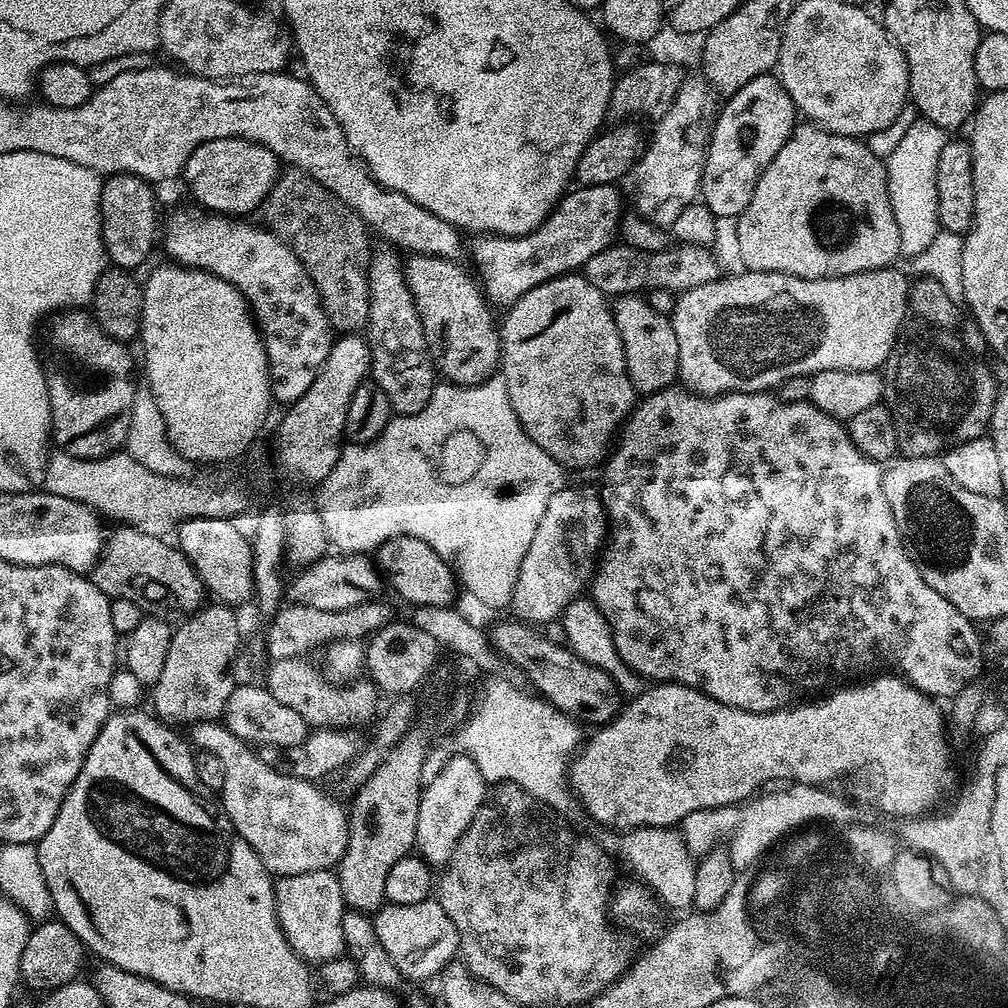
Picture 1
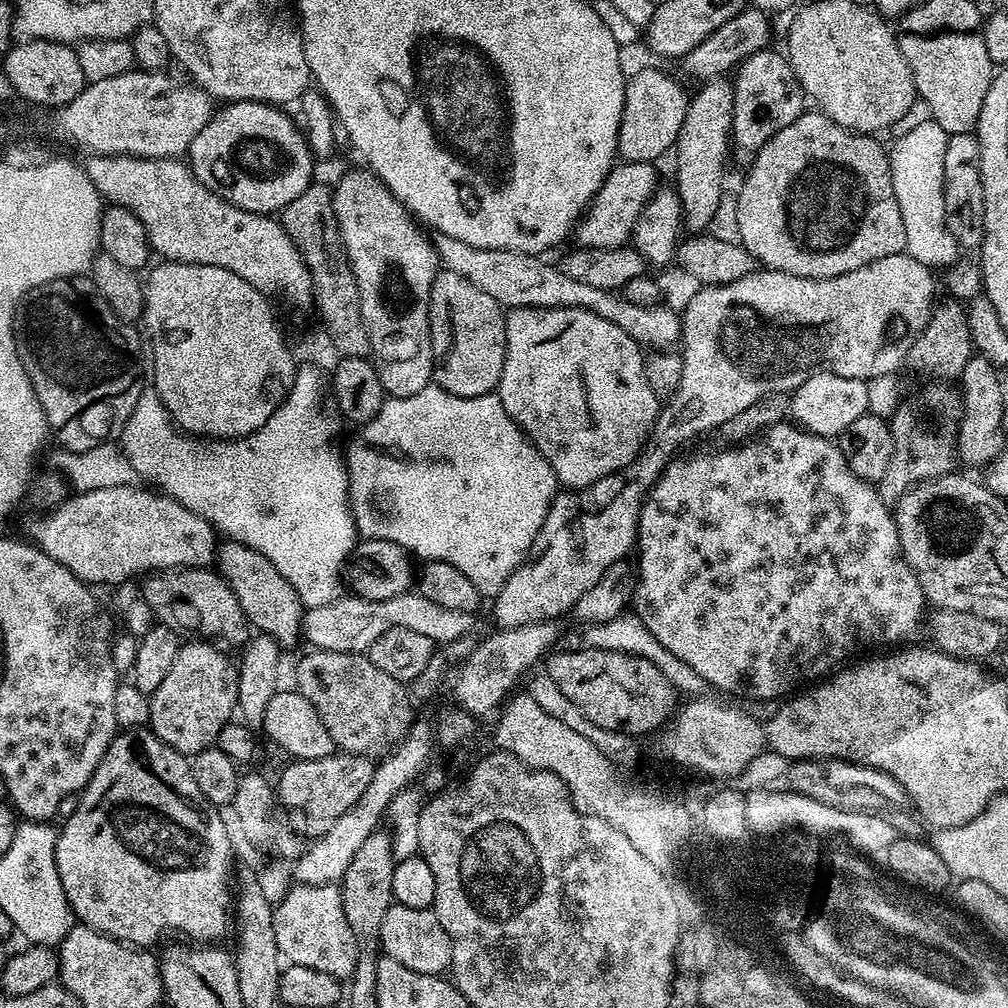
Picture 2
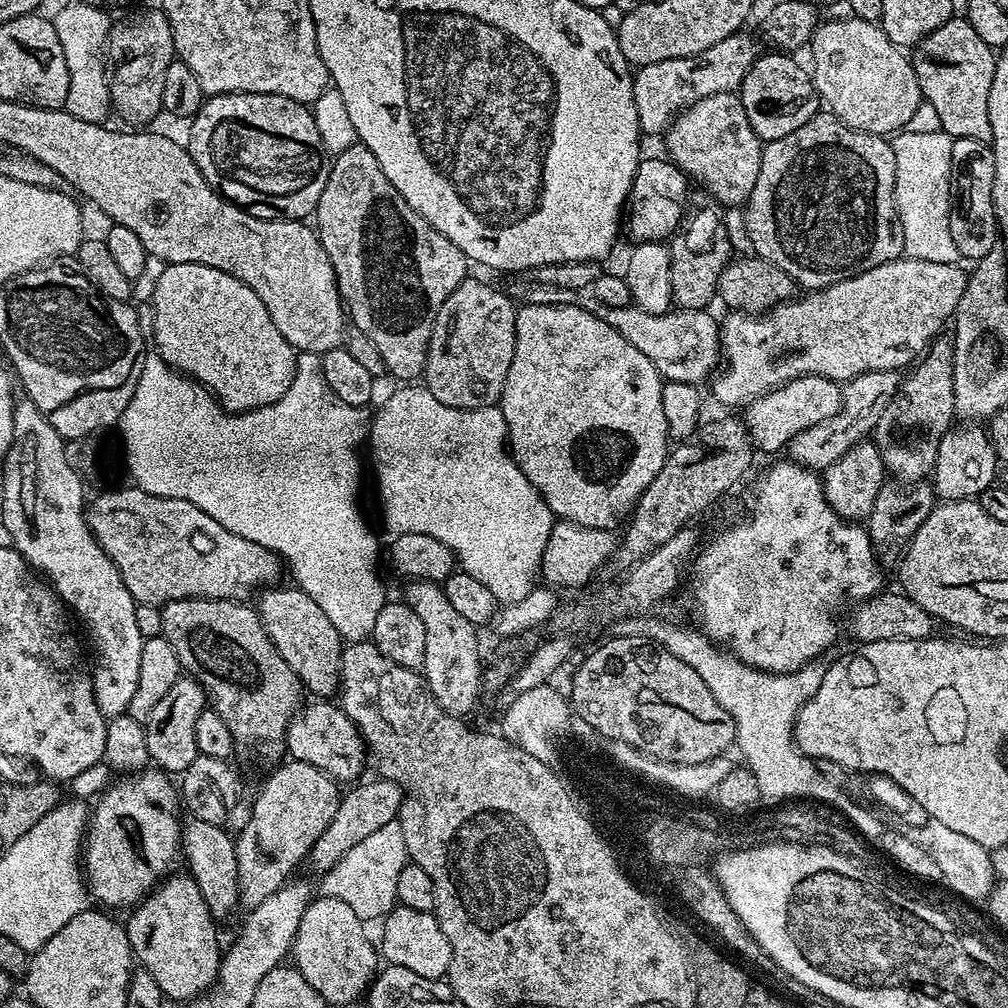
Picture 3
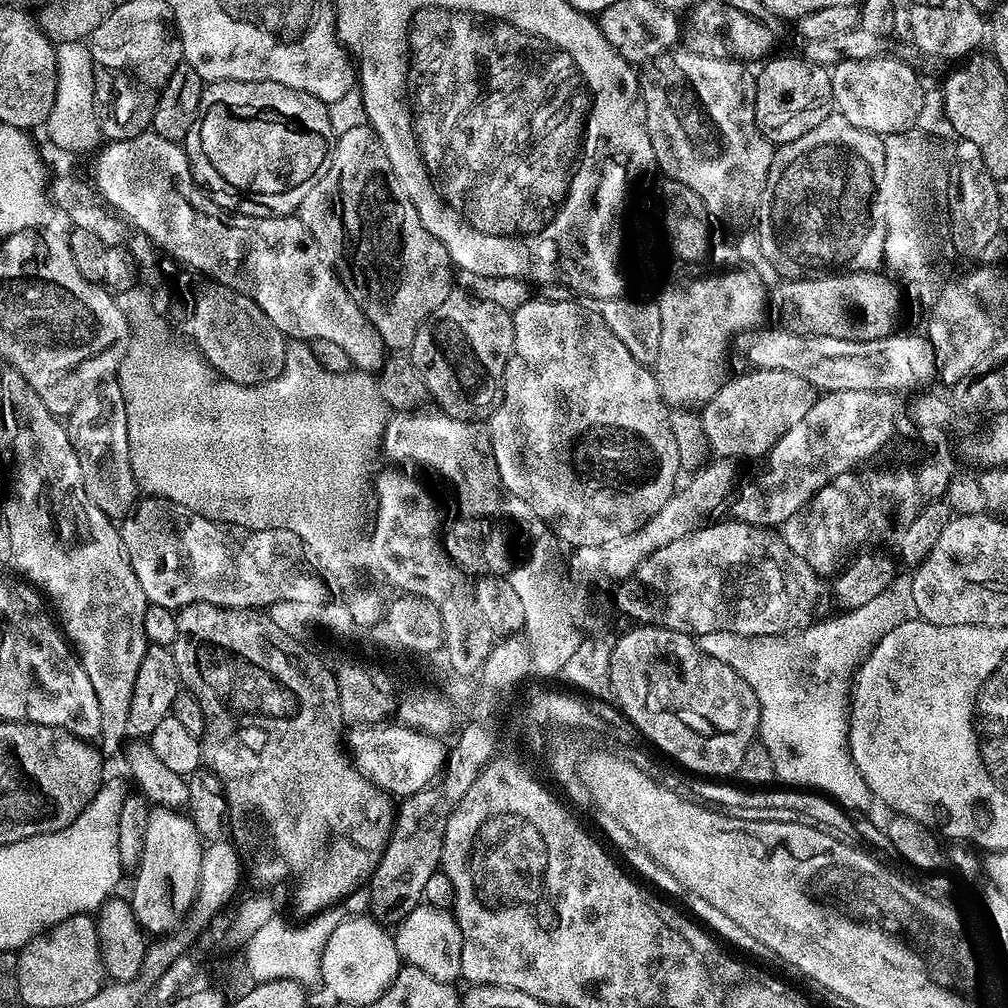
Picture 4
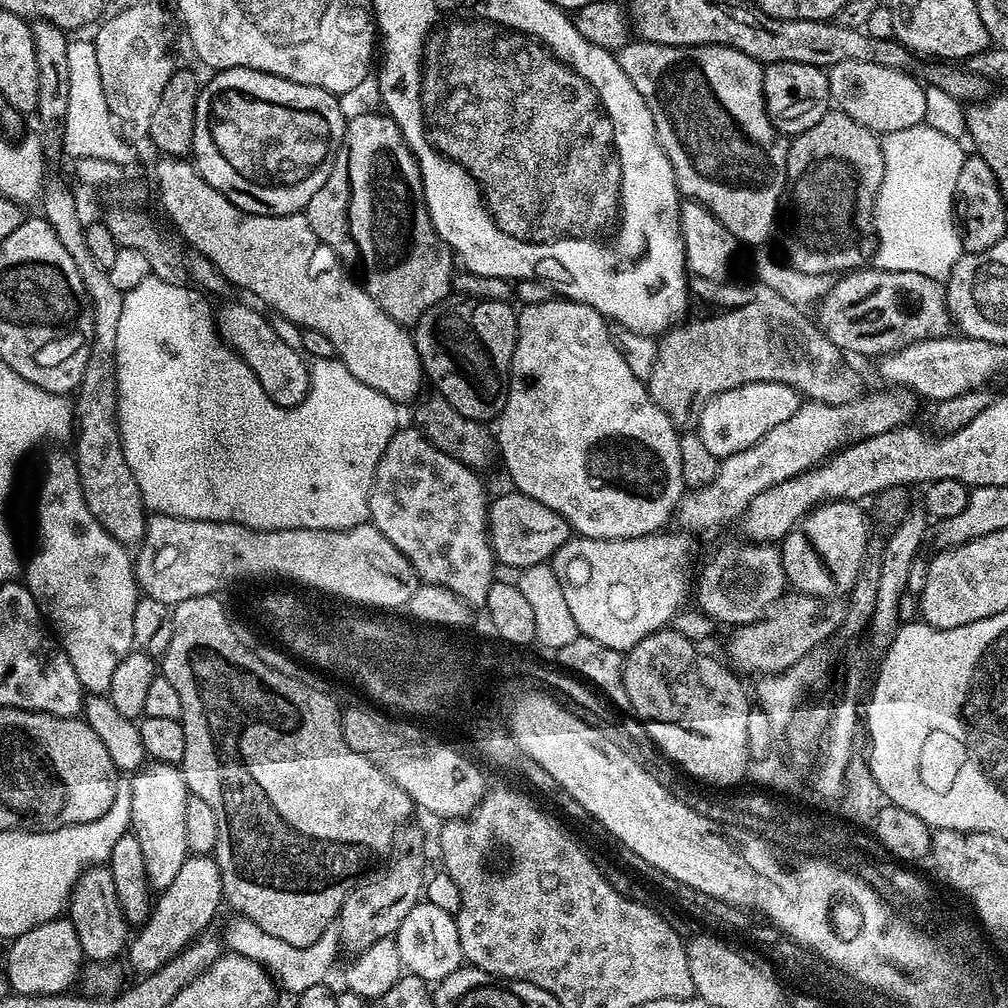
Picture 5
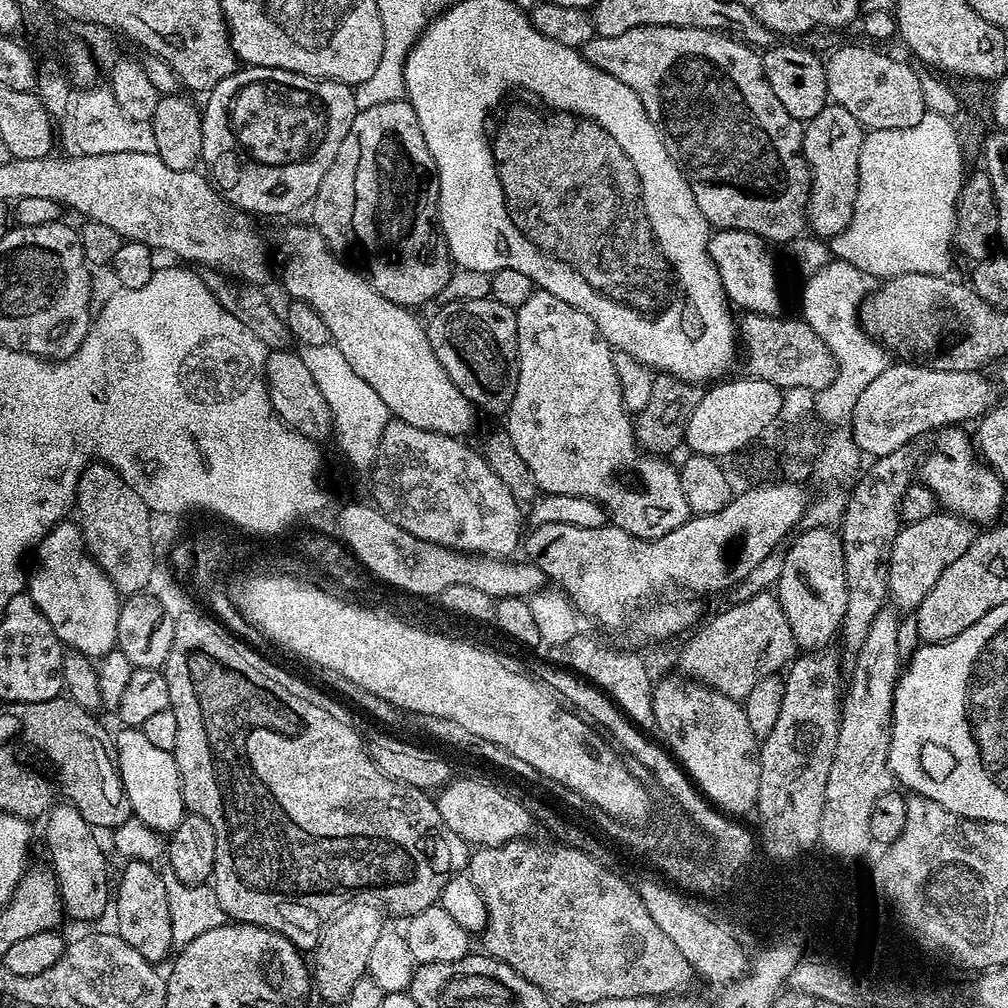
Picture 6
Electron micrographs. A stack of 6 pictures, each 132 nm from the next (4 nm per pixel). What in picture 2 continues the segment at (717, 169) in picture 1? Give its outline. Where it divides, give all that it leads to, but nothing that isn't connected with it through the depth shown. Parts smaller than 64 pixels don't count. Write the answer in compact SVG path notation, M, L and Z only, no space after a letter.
M765 50L750 54L734 72L734 114L731 143L747 154L754 154L778 130L790 126L806 108L806 97L783 51Z

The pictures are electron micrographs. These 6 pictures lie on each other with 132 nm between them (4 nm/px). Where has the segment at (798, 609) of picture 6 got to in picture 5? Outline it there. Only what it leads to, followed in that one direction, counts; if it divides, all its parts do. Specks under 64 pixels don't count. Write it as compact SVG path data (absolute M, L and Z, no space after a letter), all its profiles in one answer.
M851 500L827 501L804 515L785 534L779 545L782 566L789 585L796 587L800 596L817 596L820 600L847 597L870 543L868 520L860 507Z

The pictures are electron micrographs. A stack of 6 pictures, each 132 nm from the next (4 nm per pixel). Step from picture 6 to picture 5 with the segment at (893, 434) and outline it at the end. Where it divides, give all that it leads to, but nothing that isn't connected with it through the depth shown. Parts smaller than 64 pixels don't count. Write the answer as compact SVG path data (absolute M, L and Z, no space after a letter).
M894 388L884 391L865 393L862 399L843 403L842 406L809 400L801 403L794 415L786 418L781 425L774 426L754 446L723 457L713 482L685 493L676 510L675 521L688 532L712 528L732 519L735 521L743 515L749 503L770 486L817 467L828 456L858 440L905 427L916 412L916 393Z

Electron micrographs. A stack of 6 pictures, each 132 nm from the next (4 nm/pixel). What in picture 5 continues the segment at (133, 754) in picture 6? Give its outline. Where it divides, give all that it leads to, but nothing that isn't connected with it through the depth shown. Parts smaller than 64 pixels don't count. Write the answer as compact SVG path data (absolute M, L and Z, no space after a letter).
M145 763L144 767L131 777L131 780L132 827L130 832L131 835L138 838L139 844L142 845L142 862L146 862L146 878L149 888L163 890L174 881L178 870L182 869L184 860L190 855L186 846L186 802L190 793L184 781L183 771L175 764Z

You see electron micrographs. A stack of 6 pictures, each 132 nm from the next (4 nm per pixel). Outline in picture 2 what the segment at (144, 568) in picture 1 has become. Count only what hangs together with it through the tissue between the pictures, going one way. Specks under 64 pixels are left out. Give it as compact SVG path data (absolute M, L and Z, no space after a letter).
M169 568L143 577L142 598L150 606L157 621L184 638L216 638L224 635L238 646L246 640L246 621L234 590L225 582L219 571L206 568Z

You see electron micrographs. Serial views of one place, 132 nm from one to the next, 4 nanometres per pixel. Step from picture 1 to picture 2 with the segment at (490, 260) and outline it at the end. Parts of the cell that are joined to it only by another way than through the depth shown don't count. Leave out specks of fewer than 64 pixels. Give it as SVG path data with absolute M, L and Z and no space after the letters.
M633 160L617 163L580 217L574 229L575 243L581 248L625 247L632 239L632 231L636 228L642 210L656 193L656 167L652 162L643 164Z

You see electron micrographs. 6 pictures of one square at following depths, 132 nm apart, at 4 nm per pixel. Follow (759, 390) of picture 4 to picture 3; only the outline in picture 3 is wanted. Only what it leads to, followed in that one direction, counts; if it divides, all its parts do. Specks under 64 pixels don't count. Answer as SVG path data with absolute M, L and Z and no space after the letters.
M799 376L750 402L742 412L753 445L764 452L787 449L788 443L804 430L818 426L838 414L844 397L841 385L825 376Z

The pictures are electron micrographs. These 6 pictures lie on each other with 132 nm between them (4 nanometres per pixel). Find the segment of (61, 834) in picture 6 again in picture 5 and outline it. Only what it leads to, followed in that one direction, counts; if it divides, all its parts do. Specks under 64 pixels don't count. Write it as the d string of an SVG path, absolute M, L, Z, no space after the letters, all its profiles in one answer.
M93 866L80 873L68 898L66 916L74 930L78 930L78 942L82 942L82 950L89 961L115 961L115 956L129 947L130 925L118 906L118 890L114 890L112 871L106 866Z

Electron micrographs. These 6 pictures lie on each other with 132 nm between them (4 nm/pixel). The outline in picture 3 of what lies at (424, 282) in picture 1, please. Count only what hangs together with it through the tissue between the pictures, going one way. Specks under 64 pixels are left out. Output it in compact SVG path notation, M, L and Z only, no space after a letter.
M465 278L442 302L428 347L423 383L442 402L455 408L490 408L504 395L506 374L514 358L517 305L484 280Z

